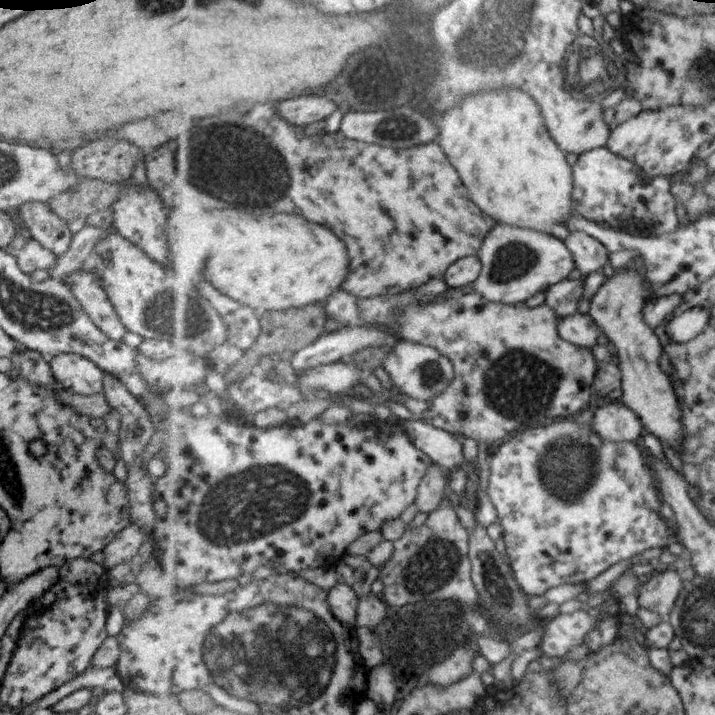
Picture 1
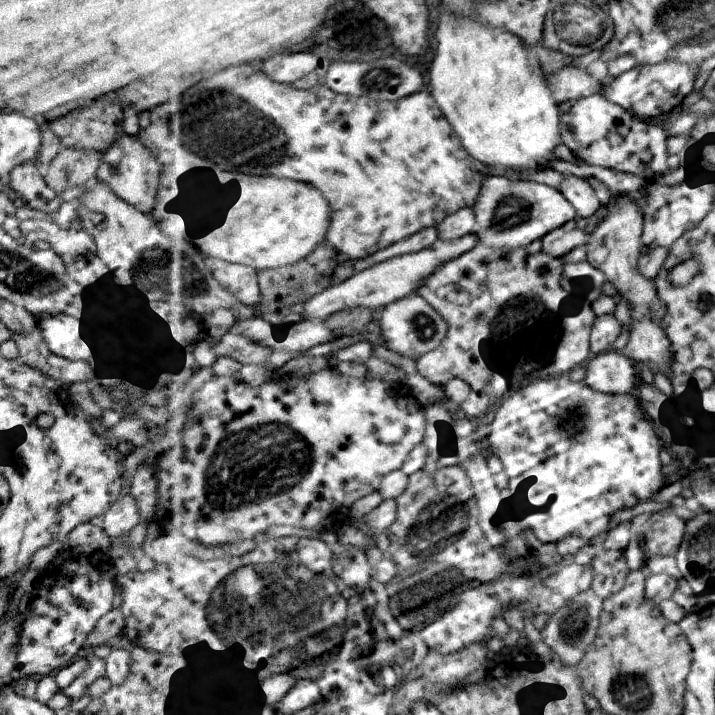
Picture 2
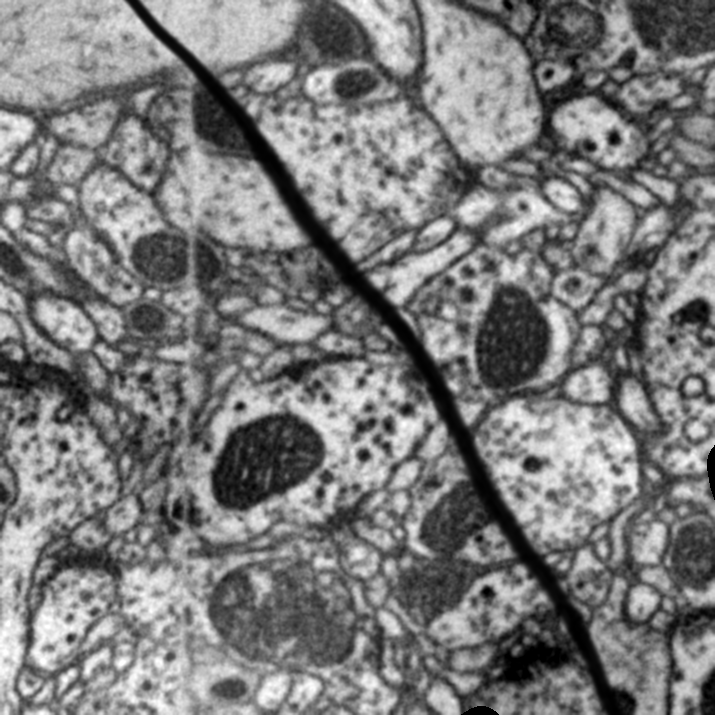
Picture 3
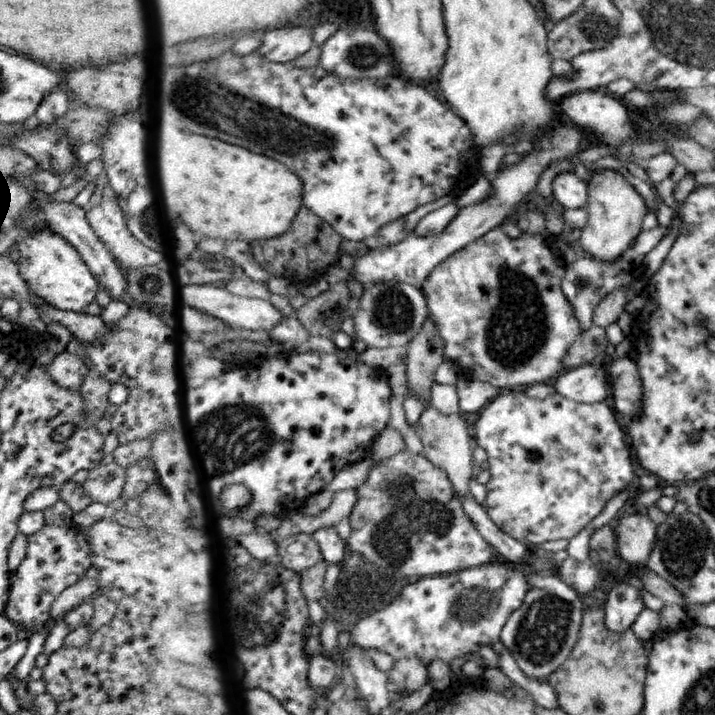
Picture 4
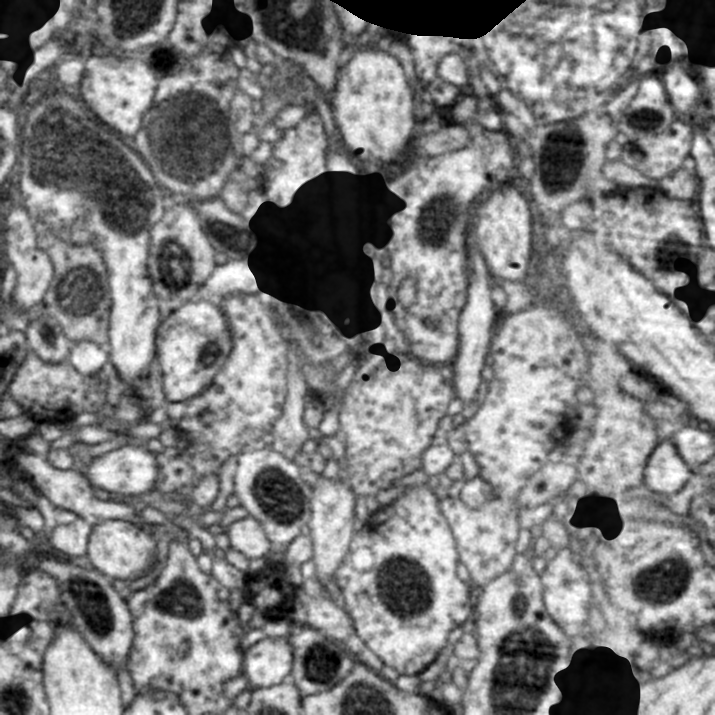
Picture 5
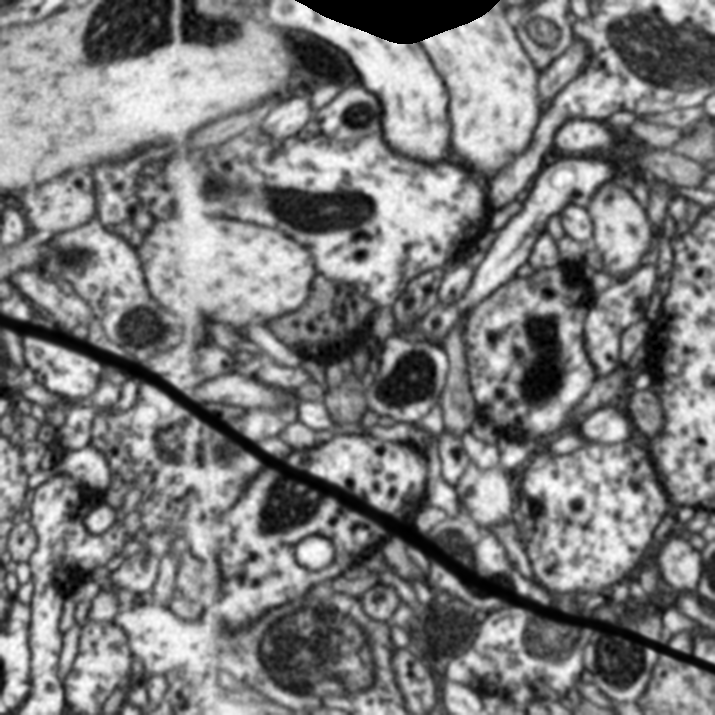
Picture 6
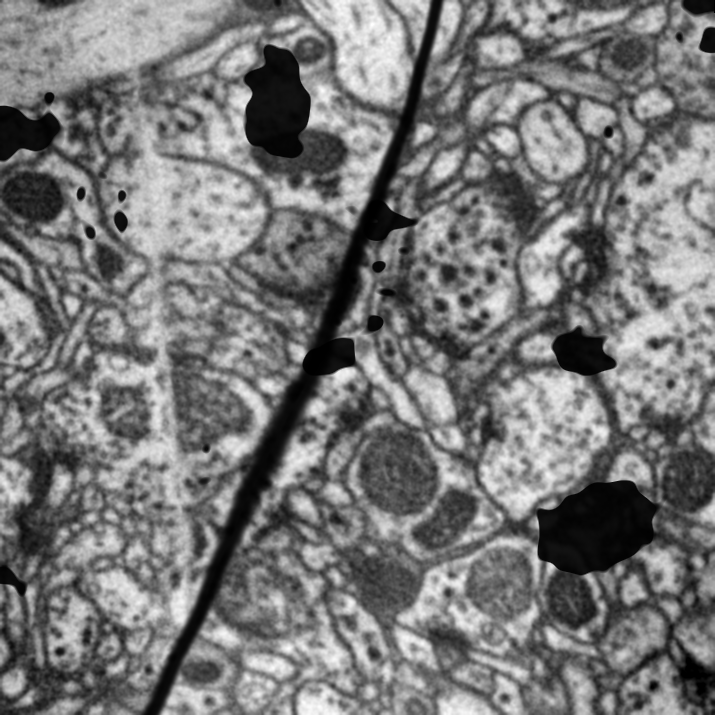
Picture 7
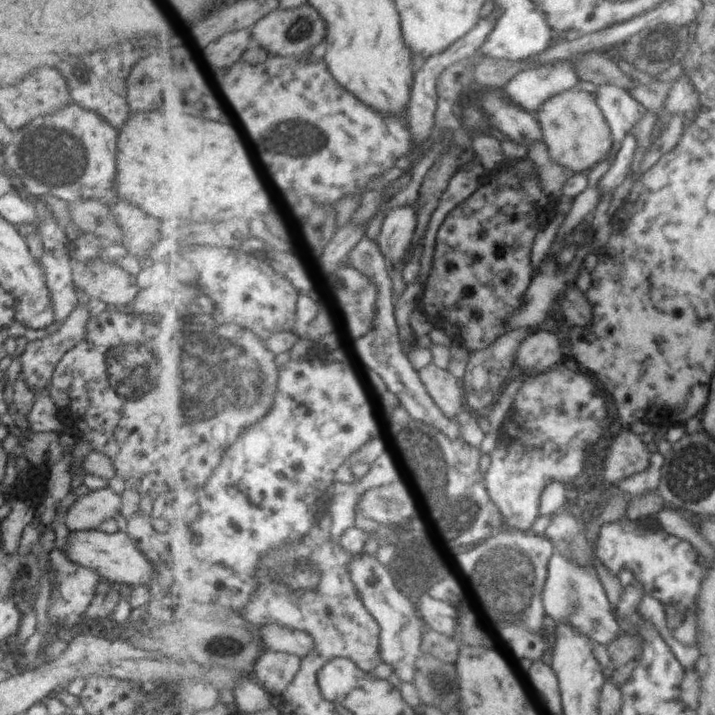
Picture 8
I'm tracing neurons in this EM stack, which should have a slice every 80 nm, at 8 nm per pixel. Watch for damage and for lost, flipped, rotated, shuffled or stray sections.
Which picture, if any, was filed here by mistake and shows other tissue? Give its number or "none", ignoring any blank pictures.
5

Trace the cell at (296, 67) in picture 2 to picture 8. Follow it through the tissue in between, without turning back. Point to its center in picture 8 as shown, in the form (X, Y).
(226, 52)

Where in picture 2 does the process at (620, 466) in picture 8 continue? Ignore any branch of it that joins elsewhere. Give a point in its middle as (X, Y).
(665, 537)

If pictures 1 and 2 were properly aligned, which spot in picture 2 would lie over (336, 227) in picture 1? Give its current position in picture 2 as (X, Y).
(331, 185)

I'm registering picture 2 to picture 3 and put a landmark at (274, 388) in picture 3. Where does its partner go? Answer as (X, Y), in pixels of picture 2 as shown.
(260, 397)

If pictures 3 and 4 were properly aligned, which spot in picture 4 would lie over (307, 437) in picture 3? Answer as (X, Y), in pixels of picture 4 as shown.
(269, 424)

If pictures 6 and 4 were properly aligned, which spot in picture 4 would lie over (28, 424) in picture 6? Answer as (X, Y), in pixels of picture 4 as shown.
(6, 328)

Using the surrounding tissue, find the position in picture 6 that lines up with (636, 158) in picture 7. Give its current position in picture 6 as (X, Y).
(701, 235)

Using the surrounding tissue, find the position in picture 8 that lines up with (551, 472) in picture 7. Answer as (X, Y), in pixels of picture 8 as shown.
(552, 470)

